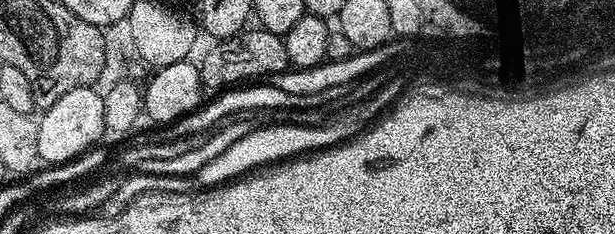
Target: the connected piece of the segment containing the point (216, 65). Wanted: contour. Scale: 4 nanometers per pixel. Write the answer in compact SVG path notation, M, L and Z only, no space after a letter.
M247 28L241 34L215 41L213 45L200 61L202 85L207 91L222 92L239 84L266 80L271 74L285 71L290 66L285 37L261 28Z

